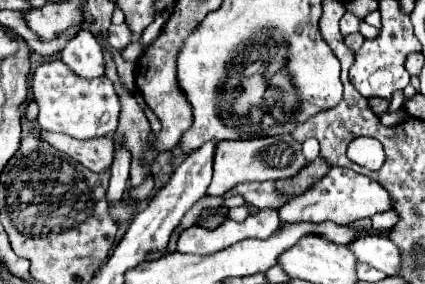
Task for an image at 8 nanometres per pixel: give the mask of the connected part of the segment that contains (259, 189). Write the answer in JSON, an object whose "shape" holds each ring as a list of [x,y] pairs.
{"shape":[[[250,182],[250,184],[238,184],[236,188],[232,188],[230,192],[224,194],[224,198],[230,196],[242,196],[248,204],[258,206],[258,208],[274,208],[278,210],[282,206],[282,202],[288,200],[286,198],[278,198],[278,194],[274,192],[274,182]]]}

